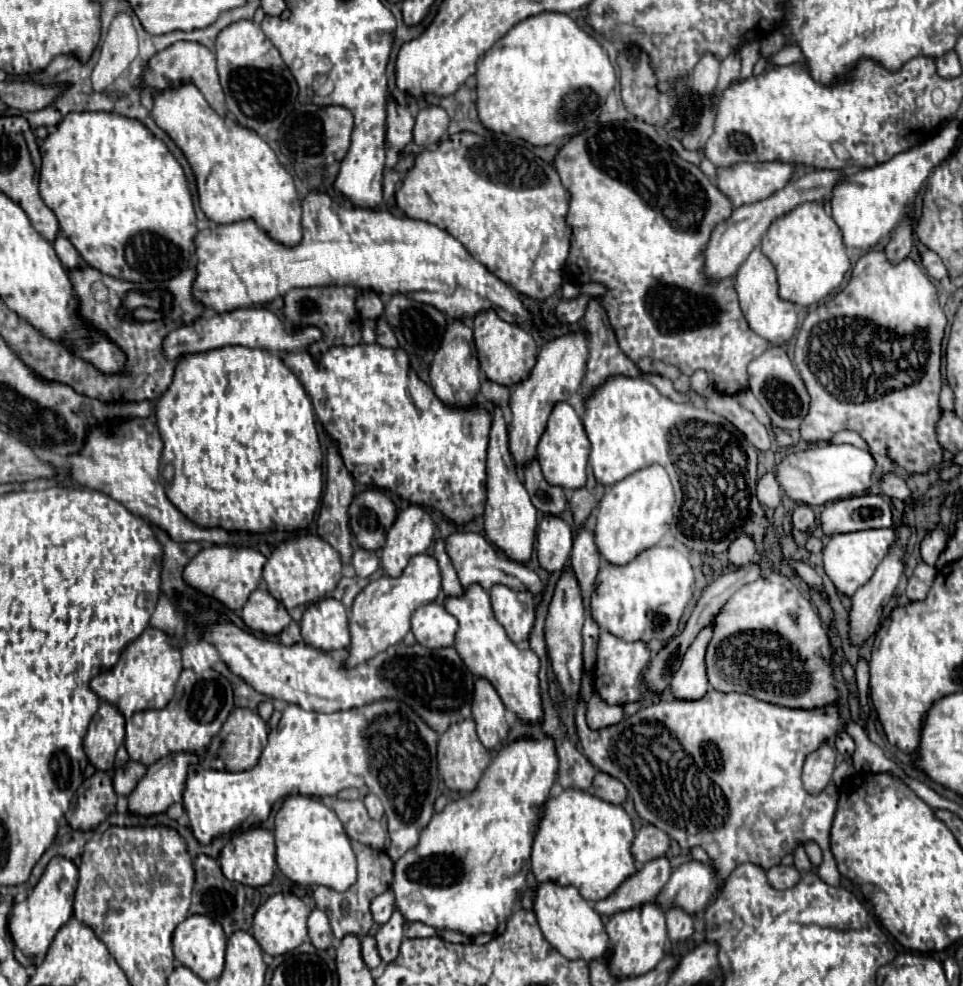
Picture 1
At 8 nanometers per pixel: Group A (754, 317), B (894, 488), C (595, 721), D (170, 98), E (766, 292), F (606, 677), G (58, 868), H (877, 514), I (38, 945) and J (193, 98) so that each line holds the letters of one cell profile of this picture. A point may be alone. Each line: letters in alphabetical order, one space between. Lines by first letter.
A E
B
C
D J
F
G I
H

